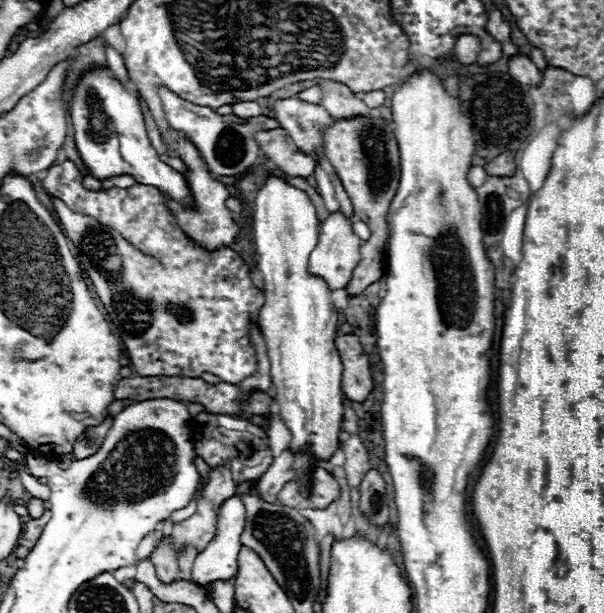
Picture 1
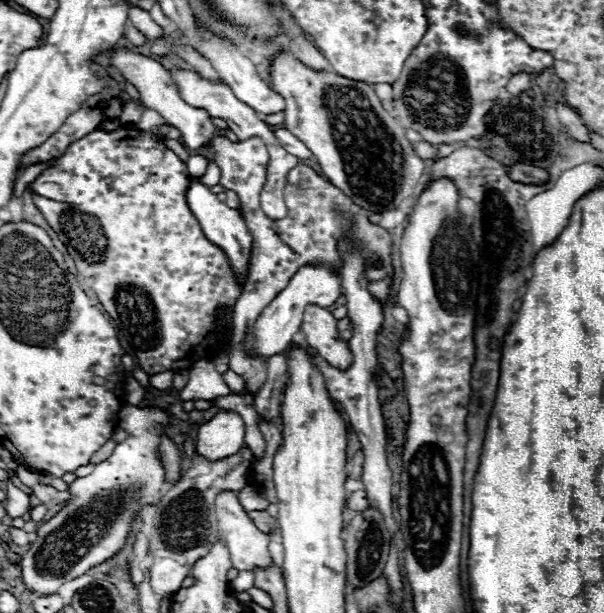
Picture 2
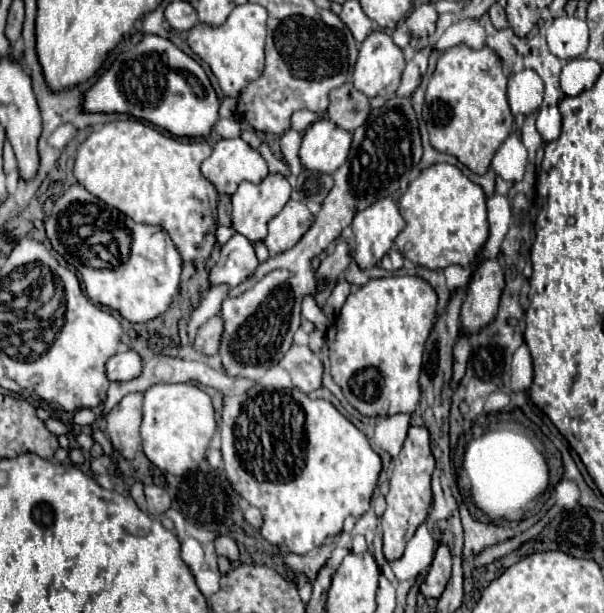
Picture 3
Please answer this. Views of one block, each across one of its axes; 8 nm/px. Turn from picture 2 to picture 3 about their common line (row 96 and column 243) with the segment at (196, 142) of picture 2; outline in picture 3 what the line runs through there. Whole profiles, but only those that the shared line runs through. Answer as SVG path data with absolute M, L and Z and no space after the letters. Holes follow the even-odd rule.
M236 138L236 140L220 140L216 142L214 150L212 150L212 156L208 160L202 162L202 176L212 182L212 186L218 190L218 194L234 194L238 184L248 180L248 182L254 182L258 184L262 178L268 176L268 166L264 162L264 158L260 156L258 150L250 148L242 138Z

